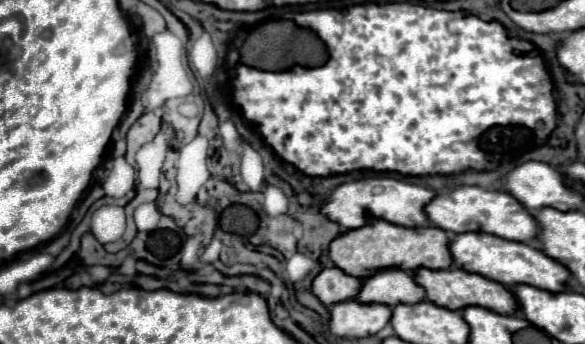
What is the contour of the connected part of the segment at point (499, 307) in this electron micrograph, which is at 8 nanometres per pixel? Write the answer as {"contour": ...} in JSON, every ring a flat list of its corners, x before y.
{"contour":[[417,269,415,281,425,287,429,301,453,311,459,311,459,309,463,311,465,307,483,307,499,315,513,315,517,309,521,309,515,293,509,291,505,285,469,271,463,271,463,269,441,269,441,271]]}

